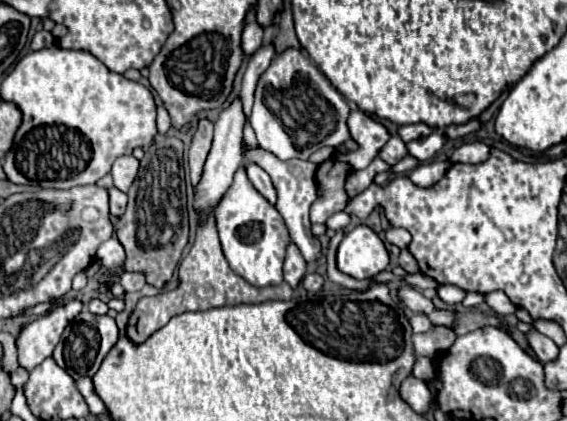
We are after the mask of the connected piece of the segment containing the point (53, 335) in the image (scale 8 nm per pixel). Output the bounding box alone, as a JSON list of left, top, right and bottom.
[16,301,80,371]

